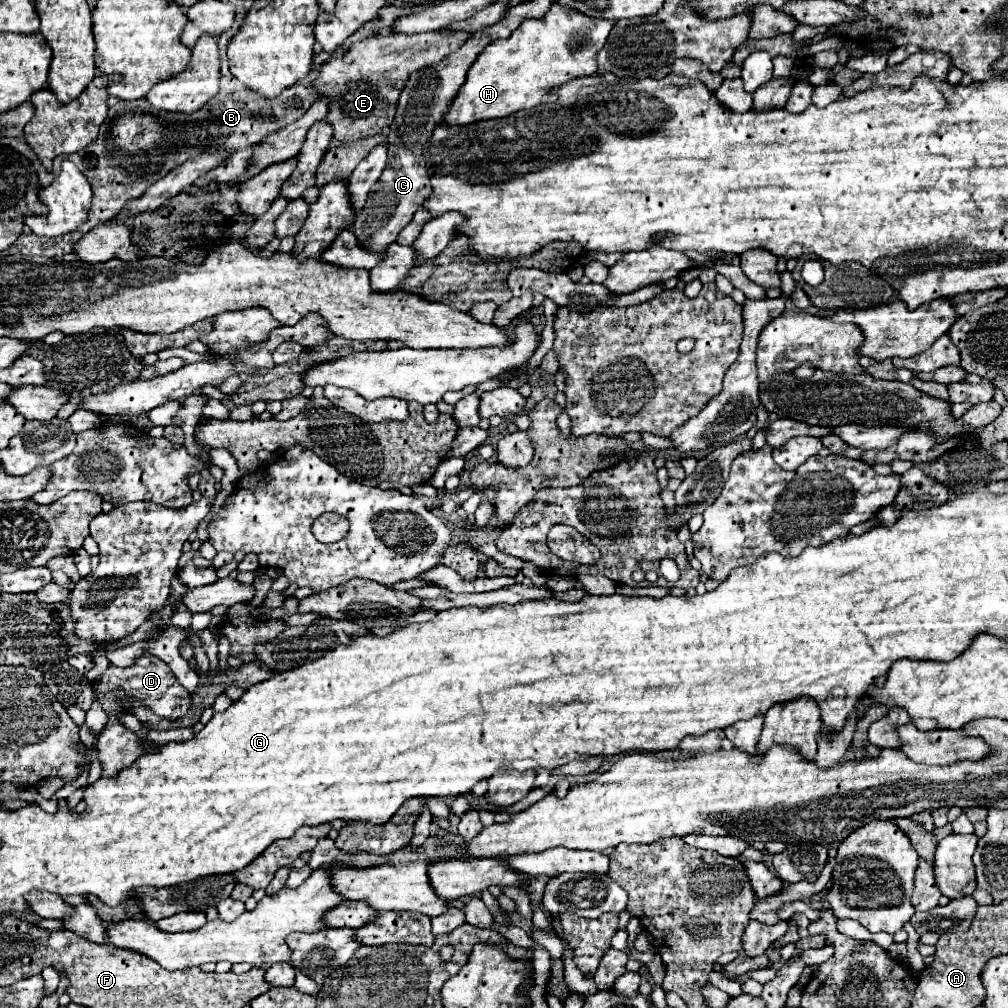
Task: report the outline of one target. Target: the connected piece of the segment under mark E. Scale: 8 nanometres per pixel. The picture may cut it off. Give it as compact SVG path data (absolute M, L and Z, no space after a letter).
M426 32L426 34L386 34L354 42L340 58L322 64L320 74L312 82L314 90L328 98L326 122L334 128L334 138L354 142L358 138L380 134L394 120L398 96L408 76L424 66L438 64L444 56L456 52L466 42L466 32Z

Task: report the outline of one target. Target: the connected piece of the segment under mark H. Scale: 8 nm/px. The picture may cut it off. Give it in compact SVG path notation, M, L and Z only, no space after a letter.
M554 2L548 12L542 18L536 20L524 20L506 40L494 40L492 46L484 48L480 56L474 60L474 64L468 70L468 78L464 86L458 90L458 94L452 100L452 108L448 110L448 116L444 116L444 122L448 126L462 126L462 124L472 124L480 120L490 120L490 118L504 118L510 116L518 110L524 108L534 108L540 104L554 102L556 96L548 94L552 88L558 88L560 84L582 78L582 76L592 76L598 70L596 64L596 54L602 50L614 22L610 20L596 20L590 16L584 16L572 8L560 6Z

